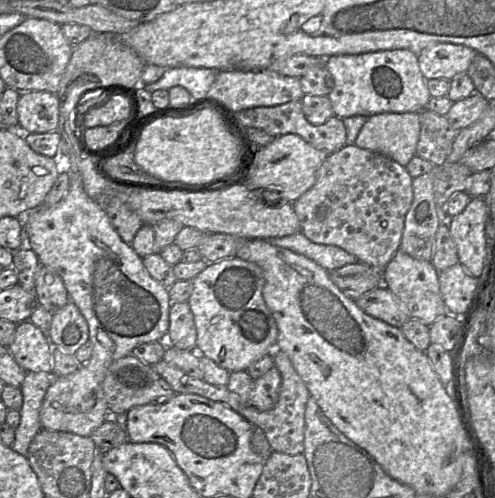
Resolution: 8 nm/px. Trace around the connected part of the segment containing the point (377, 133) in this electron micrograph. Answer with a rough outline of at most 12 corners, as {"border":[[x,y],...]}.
{"border":[[419,113],[370,116],[354,145],[406,167]]}

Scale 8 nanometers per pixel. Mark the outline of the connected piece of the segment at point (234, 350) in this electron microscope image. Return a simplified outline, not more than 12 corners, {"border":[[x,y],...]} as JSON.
{"border":[[255,263],[207,264],[188,299],[196,352],[229,372],[275,349]]}

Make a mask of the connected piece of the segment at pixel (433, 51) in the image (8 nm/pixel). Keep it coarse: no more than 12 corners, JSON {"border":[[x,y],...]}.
{"border":[[437,43],[417,58],[426,80],[466,73],[476,55],[461,44]]}

